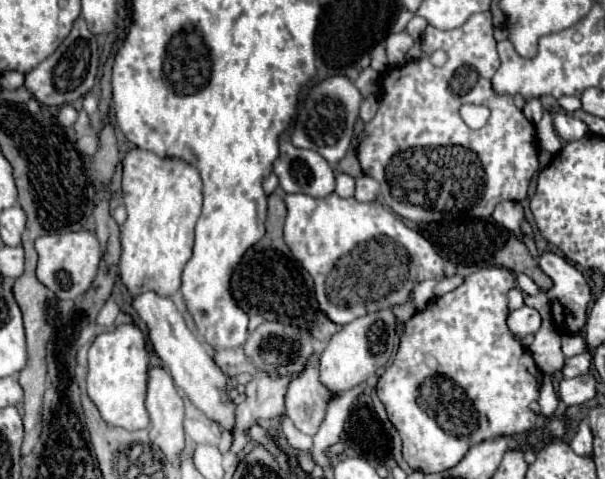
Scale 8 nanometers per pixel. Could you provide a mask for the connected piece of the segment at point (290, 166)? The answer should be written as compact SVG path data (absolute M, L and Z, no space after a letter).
M281 139L273 171L285 193L327 197L335 191L335 173L323 165L327 165L327 161L319 153L299 149L289 139Z

